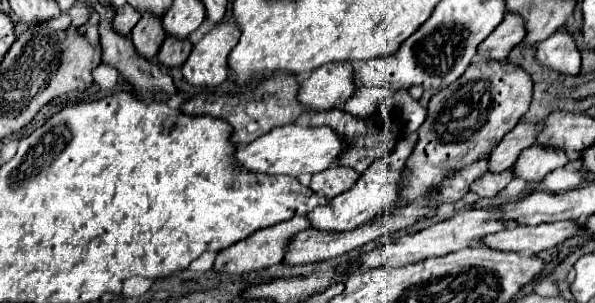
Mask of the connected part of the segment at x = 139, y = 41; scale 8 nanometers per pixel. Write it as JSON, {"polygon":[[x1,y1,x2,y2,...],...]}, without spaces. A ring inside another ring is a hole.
{"polygon":[[140,18,140,22,134,26,130,38,132,38,132,44,134,44,136,52,142,58,152,60,158,54,162,42,166,38,164,28,162,28,162,20,158,20,158,18]]}

